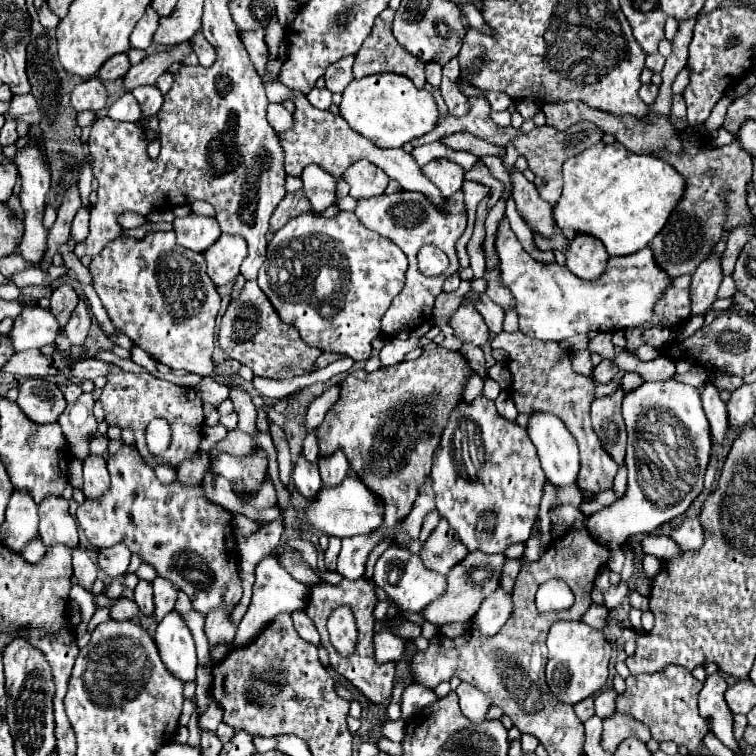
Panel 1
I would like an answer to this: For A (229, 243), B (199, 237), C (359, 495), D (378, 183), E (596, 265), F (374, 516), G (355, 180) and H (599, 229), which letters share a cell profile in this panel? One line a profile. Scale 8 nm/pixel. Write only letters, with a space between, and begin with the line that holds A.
A
B
C F
D G
E
H

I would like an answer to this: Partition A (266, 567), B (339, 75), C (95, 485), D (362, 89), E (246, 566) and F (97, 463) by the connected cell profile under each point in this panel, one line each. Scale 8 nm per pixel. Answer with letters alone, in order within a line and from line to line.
A
B
C F
D
E

